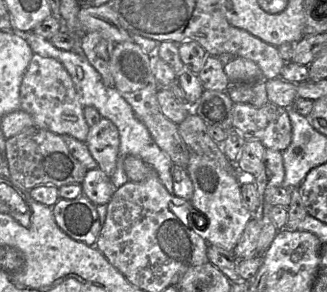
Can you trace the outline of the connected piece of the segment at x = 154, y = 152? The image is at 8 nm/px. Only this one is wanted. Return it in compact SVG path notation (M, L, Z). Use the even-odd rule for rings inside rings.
M34 32L19 33L29 44L34 54L42 57L53 58L60 62L72 78L74 86L80 96L80 102L83 107L92 106L98 110L103 118L113 122L119 132L119 158L126 158L129 155L137 156L143 160L149 167L154 169L170 194L174 193L172 165L173 162L169 156L160 149L155 143L147 127L135 116L131 105L120 95L114 87L108 87L104 84L102 77L91 66L85 54L78 54L75 51L65 51L56 48L52 43L35 34Z

